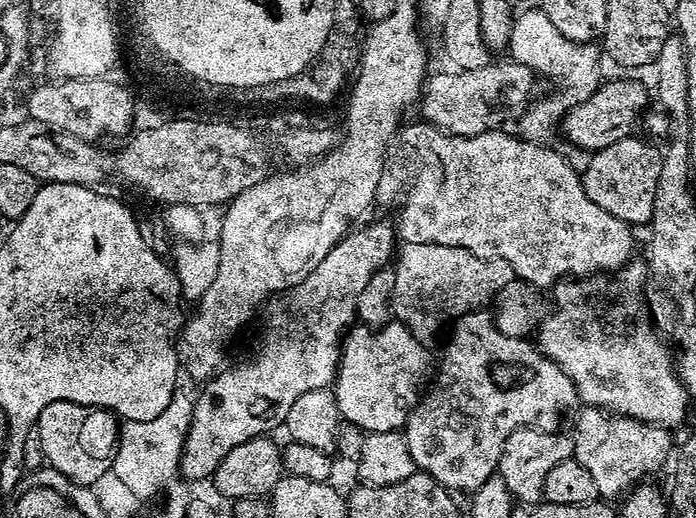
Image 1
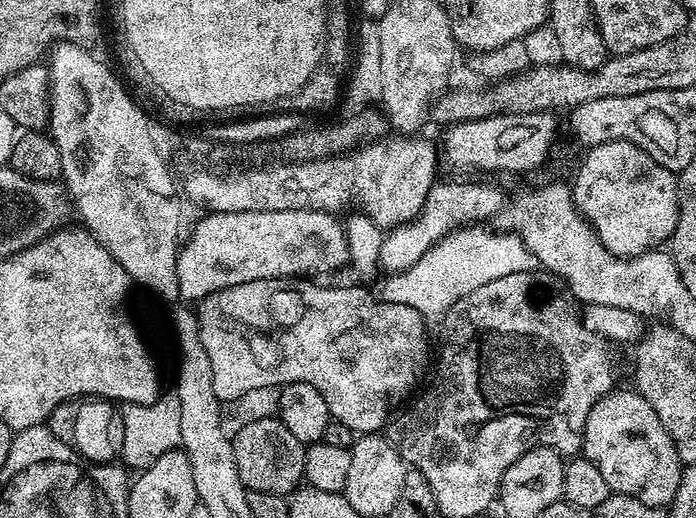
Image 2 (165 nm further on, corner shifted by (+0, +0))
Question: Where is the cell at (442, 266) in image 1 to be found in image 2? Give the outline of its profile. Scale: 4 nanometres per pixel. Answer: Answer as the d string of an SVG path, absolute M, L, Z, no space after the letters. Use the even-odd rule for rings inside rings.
M466 226L457 229L431 247L404 272L393 273L380 294L388 303L400 303L414 308L425 321L441 323L455 302L473 293L487 282L504 278L509 274L532 272L536 261L523 240L514 233L496 234L482 230L480 226Z

